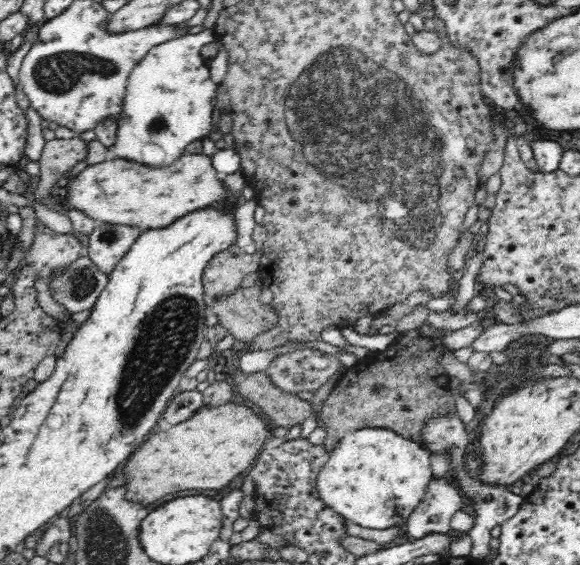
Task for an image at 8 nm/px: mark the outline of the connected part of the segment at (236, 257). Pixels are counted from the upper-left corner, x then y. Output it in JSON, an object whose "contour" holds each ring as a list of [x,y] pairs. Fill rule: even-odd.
{"contour":[[[236,244],[217,252],[202,273],[205,297],[215,299],[234,292],[245,275],[258,271],[260,256],[261,253],[249,254]]]}

